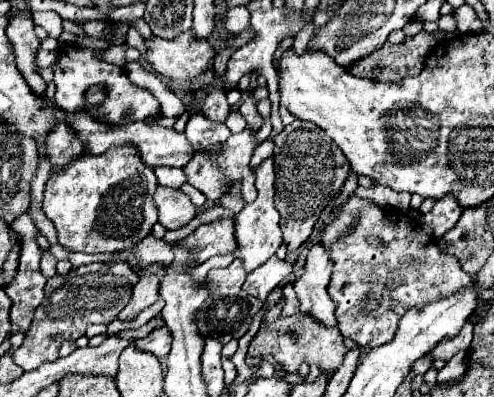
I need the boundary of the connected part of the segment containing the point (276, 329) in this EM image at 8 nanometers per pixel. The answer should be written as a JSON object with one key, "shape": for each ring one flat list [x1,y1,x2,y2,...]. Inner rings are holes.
{"shape":[[278,304,274,308,270,308,264,316,262,328,260,332,254,336,254,340,250,342,248,354,250,356,260,356,260,354,270,354,276,358,276,362,280,362,284,366,286,372,298,372,298,366,302,362,306,364,316,364,322,372,330,370,334,372,340,364,342,358,346,354,346,346,344,346,344,338,340,334,338,328,326,328,320,322,310,320,310,316,300,316,300,318,280,318,280,310,284,304],[288,328,296,328,296,338,292,338,288,334]]}

